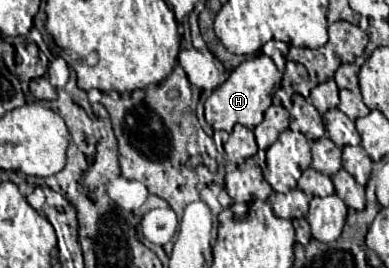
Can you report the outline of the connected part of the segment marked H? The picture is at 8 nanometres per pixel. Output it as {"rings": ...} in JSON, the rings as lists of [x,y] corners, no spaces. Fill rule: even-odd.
{"rings":[[[258,54],[256,58],[242,62],[228,76],[228,80],[222,86],[218,86],[212,92],[212,96],[206,100],[206,104],[204,104],[206,122],[214,130],[226,130],[226,132],[230,132],[234,128],[234,124],[242,124],[246,128],[258,126],[262,122],[266,108],[272,104],[272,96],[280,84],[280,78],[282,78],[282,72],[278,72],[274,62],[266,54]]]}

